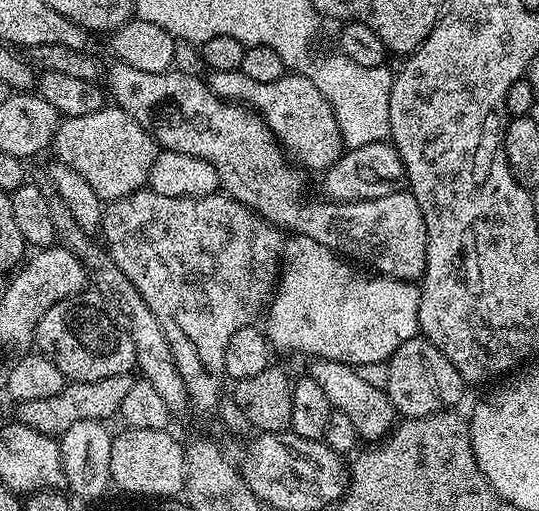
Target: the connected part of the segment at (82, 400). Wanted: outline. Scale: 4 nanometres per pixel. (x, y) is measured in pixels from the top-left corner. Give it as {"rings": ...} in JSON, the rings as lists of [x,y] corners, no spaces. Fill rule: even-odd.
{"rings":[[[122,373],[121,375],[109,375],[109,379],[73,381],[64,384],[62,391],[57,395],[49,395],[49,399],[29,399],[28,401],[18,402],[18,424],[33,427],[33,431],[41,431],[41,435],[58,438],[65,431],[69,431],[69,427],[73,427],[77,423],[85,423],[86,421],[110,422],[110,417],[114,418],[118,414],[121,402],[125,399],[126,393],[129,392],[129,387],[133,387],[135,380],[136,378],[131,373]]]}

